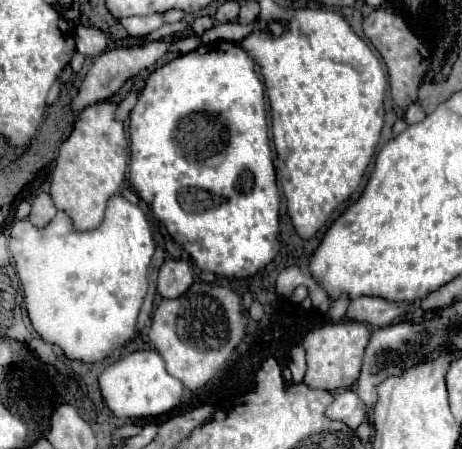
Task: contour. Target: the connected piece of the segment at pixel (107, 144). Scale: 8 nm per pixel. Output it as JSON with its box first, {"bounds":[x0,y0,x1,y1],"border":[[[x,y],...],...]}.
{"bounds":[51,99,127,229],"border":[[[105,99],[87,105],[77,113],[71,135],[63,141],[57,157],[57,165],[51,179],[51,197],[57,209],[69,213],[75,221],[75,229],[95,229],[103,221],[105,205],[113,197],[123,181],[127,169],[127,137],[123,121],[115,119],[119,103]]]}

